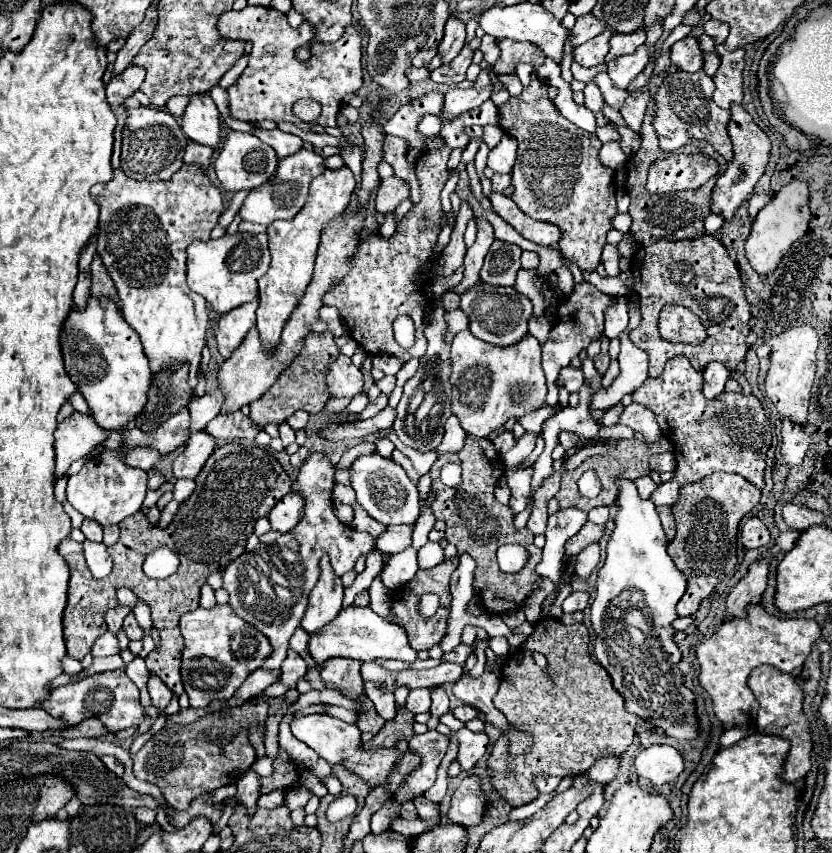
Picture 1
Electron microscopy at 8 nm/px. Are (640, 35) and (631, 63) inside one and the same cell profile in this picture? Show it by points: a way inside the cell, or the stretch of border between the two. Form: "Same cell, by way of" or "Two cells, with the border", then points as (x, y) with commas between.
Two cells, with the border (607, 61), (615, 60), (616, 58), (618, 58), (618, 56), (621, 55), (632, 54), (632, 52), (635, 52), (642, 44), (646, 43)

